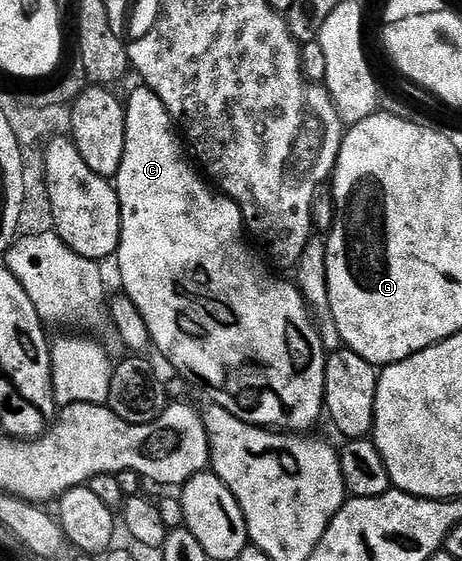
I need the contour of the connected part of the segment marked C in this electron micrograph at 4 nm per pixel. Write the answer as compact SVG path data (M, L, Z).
M146 87L138 88L139 89L133 90L128 97L125 97L125 108L127 110L127 118L125 119L125 159L121 159L121 167L117 171L115 178L113 178L113 184L118 192L119 202L121 203L121 239L119 240L117 262L119 261L119 277L123 280L122 292L129 299L133 299L133 303L137 307L137 311L141 311L141 315L145 315L145 327L149 327L149 335L151 336L152 346L154 346L156 350L159 348L160 351L163 352L160 354L162 354L166 360L171 361L173 367L177 369L180 374L185 375L185 373L188 373L189 376L196 377L196 379L199 380L209 392L211 392L210 400L214 402L214 404L225 407L225 411L229 411L234 417L239 417L245 423L256 425L262 429L286 431L296 435L310 434L312 430L314 430L311 428L313 428L319 420L324 420L325 417L325 367L327 366L327 358L329 356L327 350L323 347L323 340L319 337L319 330L316 322L313 320L313 314L311 310L307 308L307 304L303 301L303 295L299 292L298 285L292 283L288 280L288 278L287 282L283 277L274 277L271 273L263 273L262 267L259 266L258 259L255 258L254 251L247 246L249 237L245 232L243 216L241 215L241 207L231 197L226 197L224 193L220 193L212 188L212 186L205 180L204 174L193 164L192 158L189 156L188 150L185 148L180 134L177 132L177 123L169 115L169 111L165 107L165 103L161 103L161 99L157 99L157 95L152 91L152 89L148 89Z

